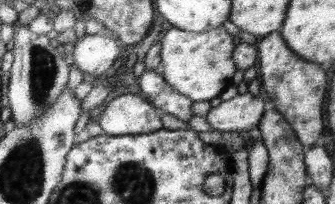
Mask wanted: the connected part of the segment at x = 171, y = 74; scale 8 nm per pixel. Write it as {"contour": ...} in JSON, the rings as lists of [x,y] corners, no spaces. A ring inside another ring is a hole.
{"contour":[[[173,26],[161,39],[160,73],[180,94],[196,102],[211,101],[230,86],[230,80],[238,69],[232,62],[232,38],[223,26],[202,32],[192,32]]]}

